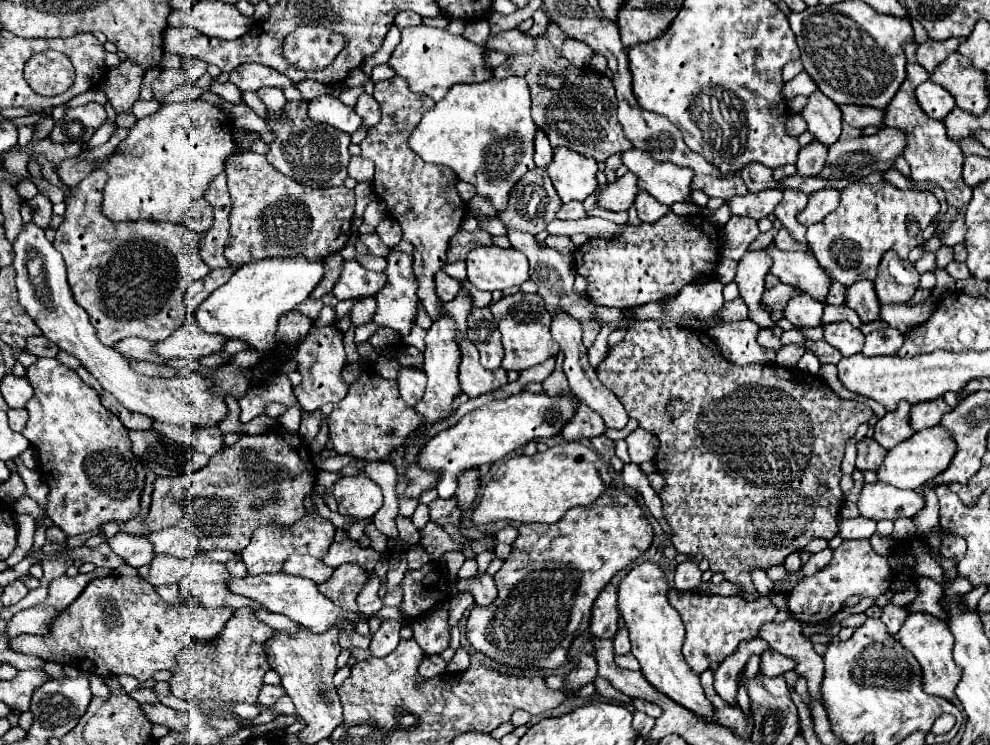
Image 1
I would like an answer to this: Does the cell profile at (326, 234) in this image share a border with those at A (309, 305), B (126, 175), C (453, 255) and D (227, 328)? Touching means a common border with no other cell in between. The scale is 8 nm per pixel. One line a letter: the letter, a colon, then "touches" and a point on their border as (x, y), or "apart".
A: apart
B: touches (226, 161)
C: apart
D: touches (281, 257)

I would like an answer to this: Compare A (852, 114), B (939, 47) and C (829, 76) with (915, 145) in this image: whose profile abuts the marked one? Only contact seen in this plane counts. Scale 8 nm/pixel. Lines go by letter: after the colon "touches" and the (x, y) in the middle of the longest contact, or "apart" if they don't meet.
A: touches (883, 118)
B: touches (919, 62)
C: touches (905, 71)

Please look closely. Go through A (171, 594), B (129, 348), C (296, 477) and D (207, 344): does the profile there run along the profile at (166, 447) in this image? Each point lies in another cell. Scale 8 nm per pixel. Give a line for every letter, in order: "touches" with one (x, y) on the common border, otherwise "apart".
A: apart
B: apart
C: touches (184, 473)
D: apart

